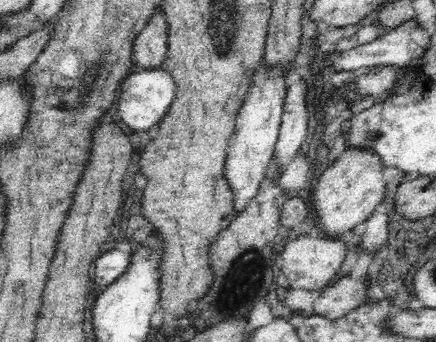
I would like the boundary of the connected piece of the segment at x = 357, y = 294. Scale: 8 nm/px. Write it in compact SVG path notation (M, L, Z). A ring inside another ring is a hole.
M368 273L362 278L354 278L348 274L333 280L332 284L321 290L314 304L315 314L336 319L353 312L368 300L371 283L372 278Z

